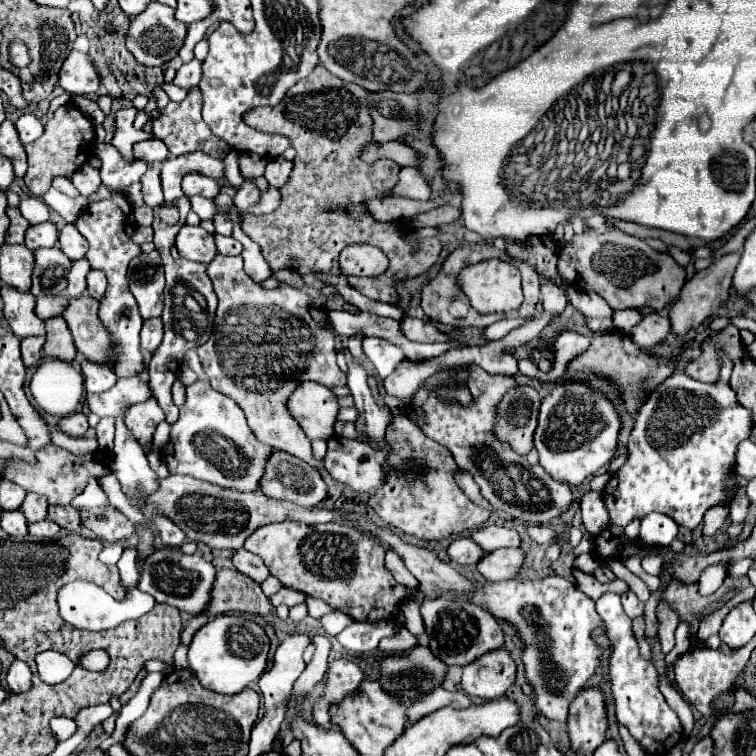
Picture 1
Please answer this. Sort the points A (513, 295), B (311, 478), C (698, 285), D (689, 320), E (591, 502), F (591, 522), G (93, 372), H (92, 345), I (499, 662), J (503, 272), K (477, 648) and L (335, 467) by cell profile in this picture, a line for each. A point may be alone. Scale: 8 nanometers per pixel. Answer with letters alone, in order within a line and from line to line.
A J
B
C D
E F
G
H
I
K
L

